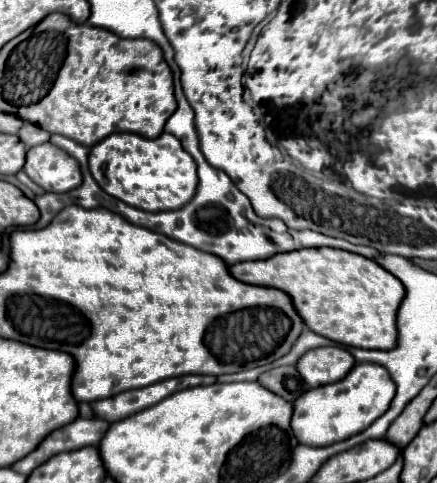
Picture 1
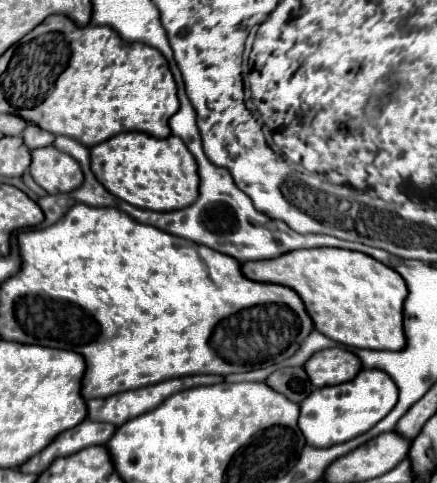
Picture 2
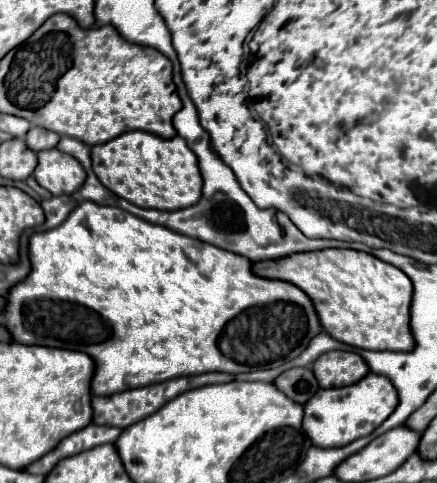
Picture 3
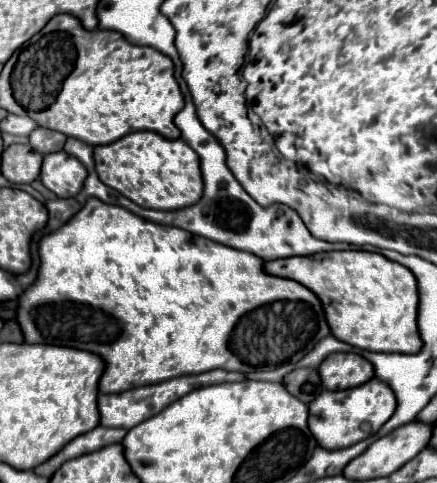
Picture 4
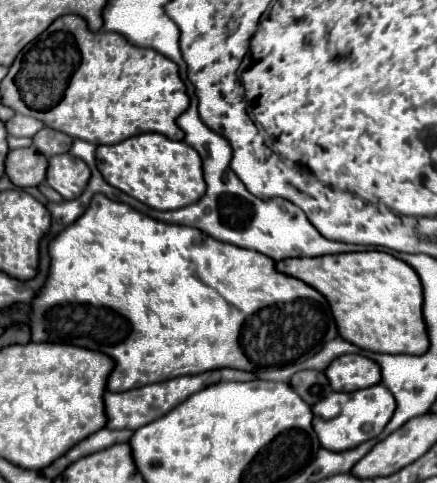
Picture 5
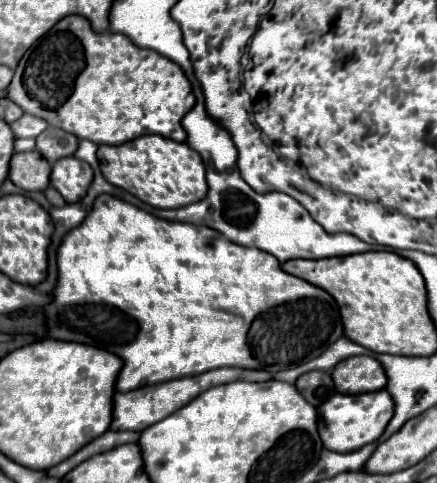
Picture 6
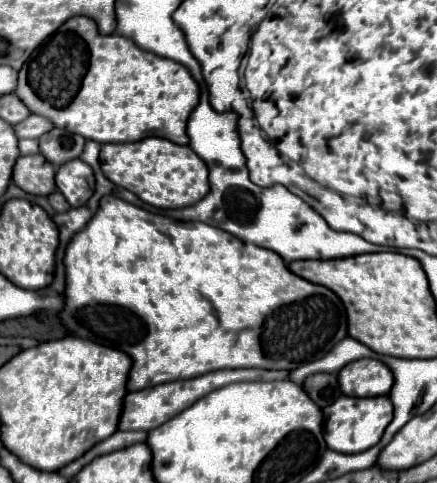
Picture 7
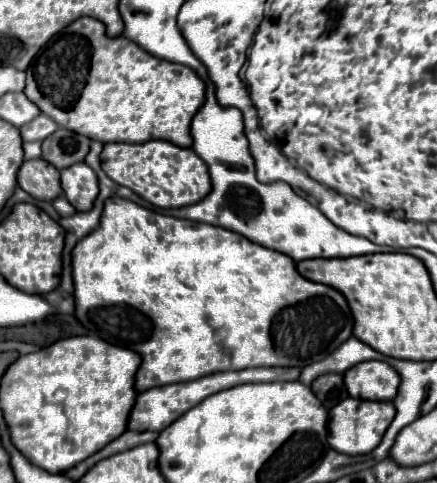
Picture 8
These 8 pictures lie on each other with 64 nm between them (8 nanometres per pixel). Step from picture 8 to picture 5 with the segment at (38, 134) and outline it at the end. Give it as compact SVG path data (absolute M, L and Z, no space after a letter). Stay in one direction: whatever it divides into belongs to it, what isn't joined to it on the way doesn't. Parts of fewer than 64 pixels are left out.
M14 114L12 120L8 120L4 126L10 136L34 136L40 128L44 128L40 120L32 116L22 116L22 114Z

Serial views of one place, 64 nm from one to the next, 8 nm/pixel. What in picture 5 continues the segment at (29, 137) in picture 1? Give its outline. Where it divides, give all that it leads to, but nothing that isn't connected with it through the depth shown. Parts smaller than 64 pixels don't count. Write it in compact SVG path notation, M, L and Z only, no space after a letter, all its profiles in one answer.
M42 128L40 132L36 132L36 136L32 136L32 142L38 148L38 152L42 152L46 158L50 158L56 154L68 152L72 138L64 132L58 132L52 128Z

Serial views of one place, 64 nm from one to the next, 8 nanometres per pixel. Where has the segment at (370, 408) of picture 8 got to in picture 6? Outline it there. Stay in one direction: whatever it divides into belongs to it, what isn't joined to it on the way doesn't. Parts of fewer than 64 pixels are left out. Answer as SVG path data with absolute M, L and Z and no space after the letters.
M386 388L368 394L336 394L332 400L324 400L316 412L320 416L318 432L324 448L334 452L352 452L380 438L394 414L394 400Z

